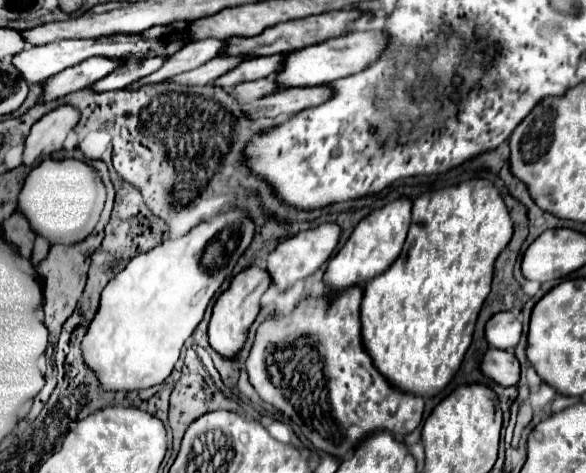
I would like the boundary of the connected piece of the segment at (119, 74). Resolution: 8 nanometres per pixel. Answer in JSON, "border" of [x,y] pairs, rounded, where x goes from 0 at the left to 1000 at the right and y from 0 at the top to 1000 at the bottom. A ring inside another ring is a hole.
{"border":[[[287,118],[280,123],[253,123],[242,131],[218,131],[218,140],[208,140],[208,148],[198,148],[195,156],[184,156],[181,165],[167,169],[167,178],[160,178],[160,186],[167,195],[174,190],[198,190],[198,186],[215,186],[229,173],[235,173],[239,165],[266,152],[280,131],[287,127]]]}

